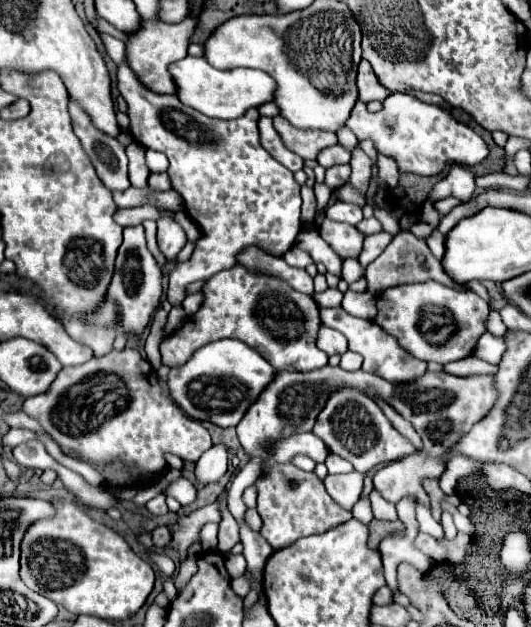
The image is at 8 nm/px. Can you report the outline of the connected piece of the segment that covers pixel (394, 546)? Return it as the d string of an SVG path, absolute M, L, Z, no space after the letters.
M415 525L409 526L409 530L407 530L407 526L405 528L406 529L404 529L403 532L399 532L399 534L389 534L389 536L385 536L385 538L381 540L379 552L381 552L381 556L383 556L387 586L397 592L395 602L409 606L409 598L407 598L407 596L401 596L399 590L397 590L395 570L397 570L399 562L404 562L410 558L415 559L415 562L420 565L420 570L427 572L432 567L433 561L428 556L426 560L422 558L423 554L414 546L414 540L418 534L418 529L415 529Z

